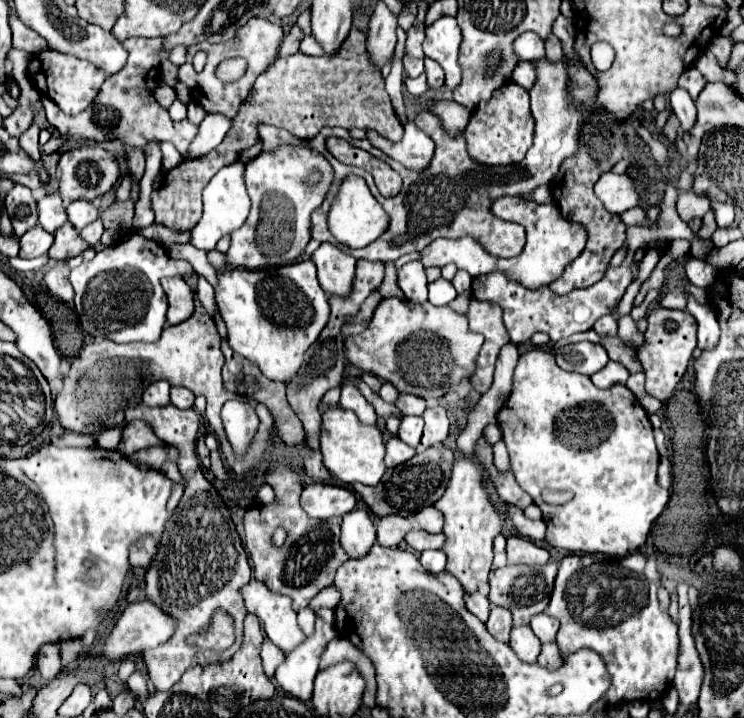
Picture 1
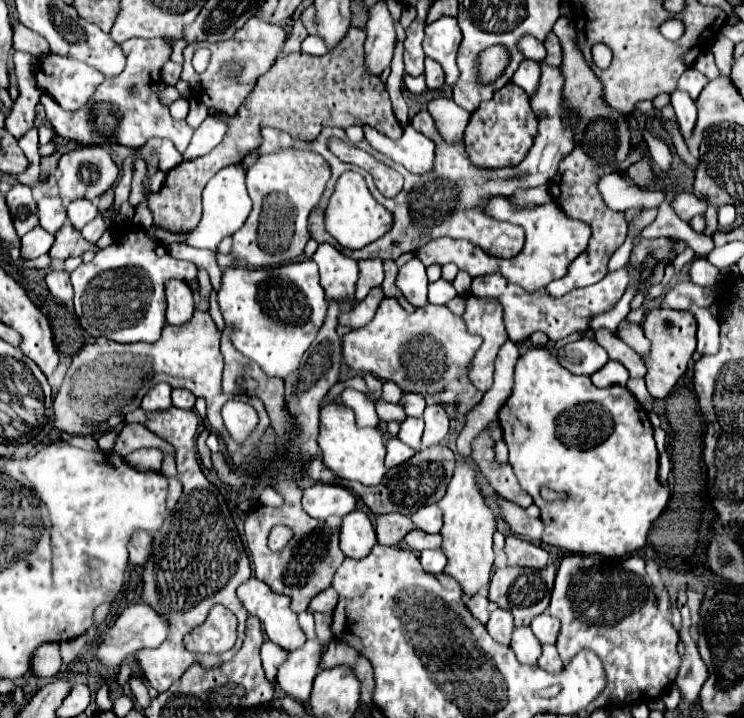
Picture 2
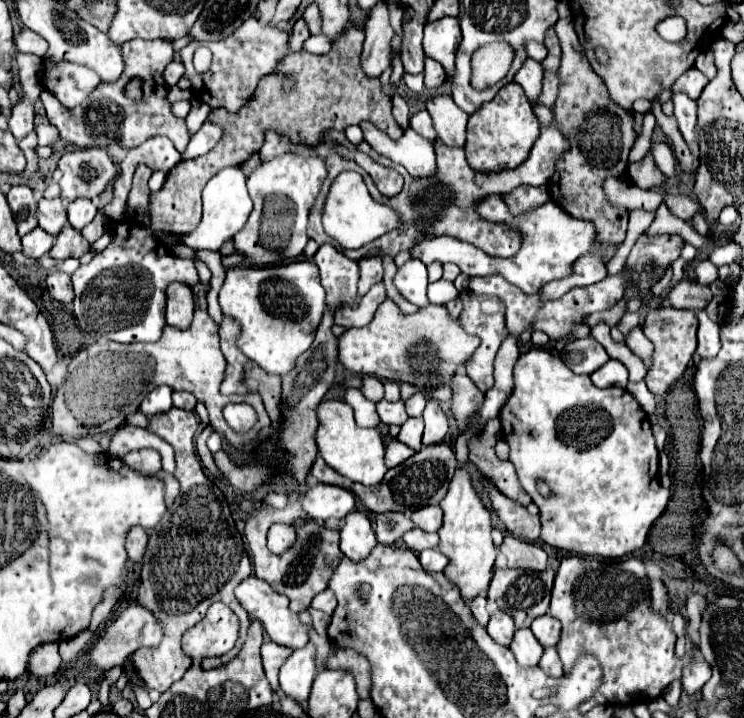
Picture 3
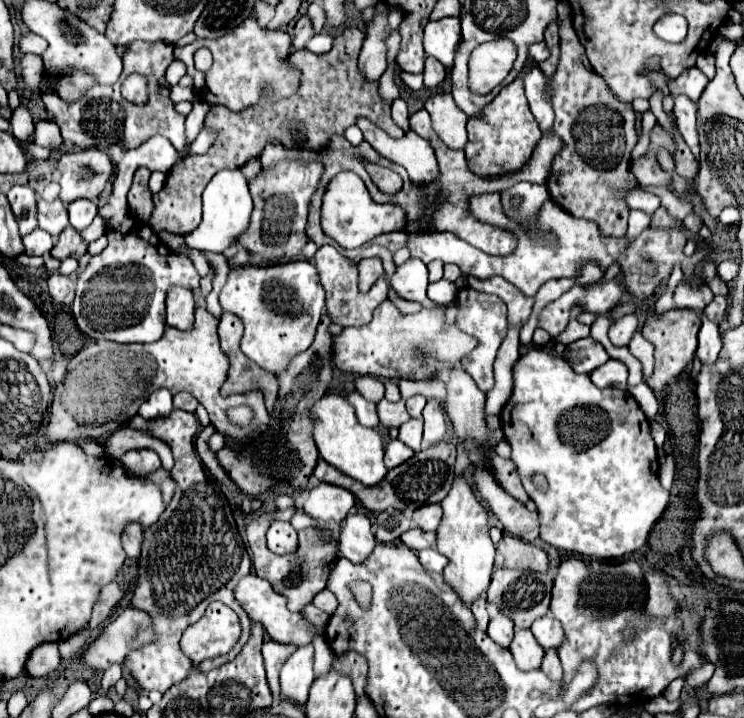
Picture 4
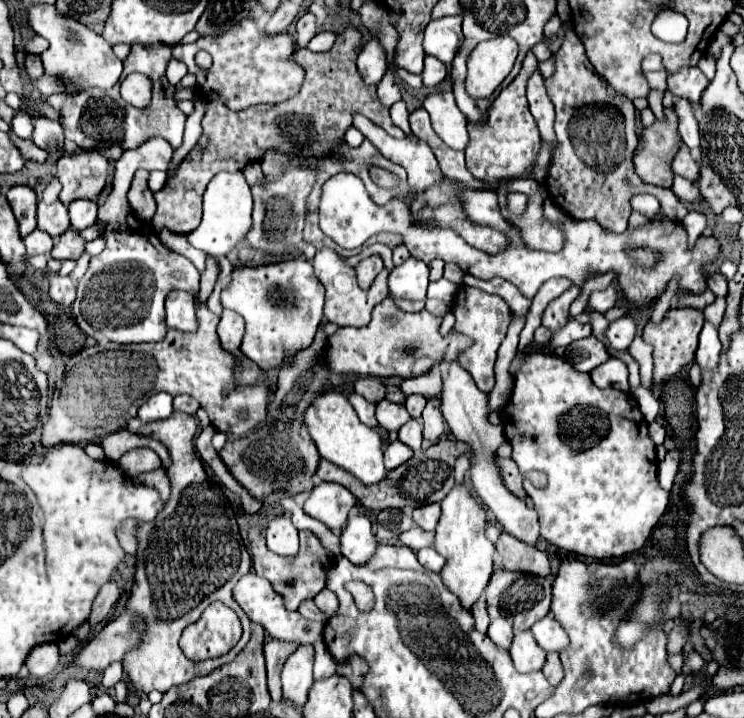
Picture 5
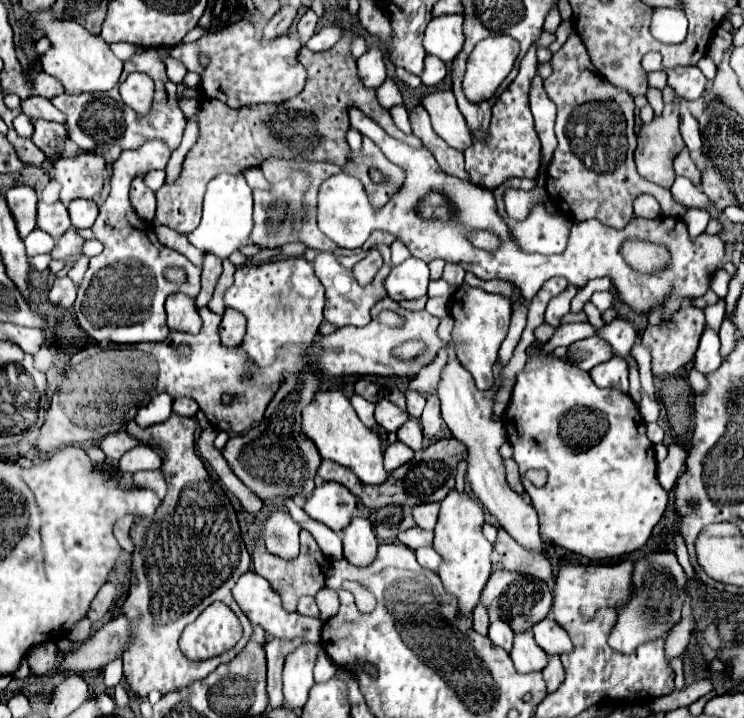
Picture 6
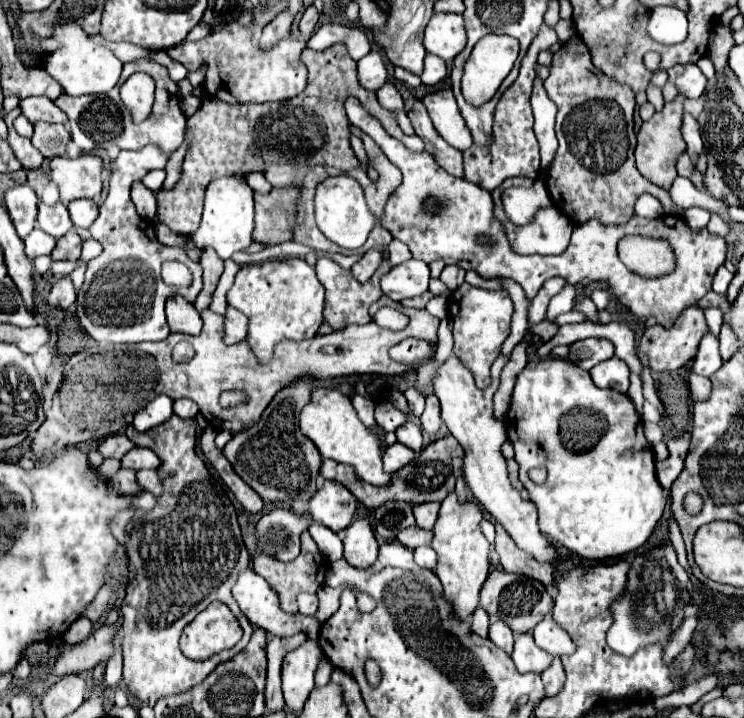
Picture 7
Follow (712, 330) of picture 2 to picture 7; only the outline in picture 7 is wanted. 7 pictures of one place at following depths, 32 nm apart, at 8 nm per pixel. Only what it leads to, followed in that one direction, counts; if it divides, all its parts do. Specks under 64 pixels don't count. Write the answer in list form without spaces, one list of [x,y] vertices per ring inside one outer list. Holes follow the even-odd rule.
[[[708,332],[700,342],[698,354],[696,354],[694,364],[692,364],[692,372],[702,374],[702,376],[710,376],[720,366],[722,366],[722,358],[718,352],[718,338],[712,332]]]

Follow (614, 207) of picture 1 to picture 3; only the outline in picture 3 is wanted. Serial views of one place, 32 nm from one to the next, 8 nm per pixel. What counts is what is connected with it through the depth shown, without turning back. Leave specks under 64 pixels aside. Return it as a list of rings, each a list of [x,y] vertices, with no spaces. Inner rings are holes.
[[[608,178],[602,184],[604,194],[612,206],[624,208],[624,210],[656,210],[662,204],[662,194],[652,190],[642,190],[632,182],[620,180],[620,178]]]

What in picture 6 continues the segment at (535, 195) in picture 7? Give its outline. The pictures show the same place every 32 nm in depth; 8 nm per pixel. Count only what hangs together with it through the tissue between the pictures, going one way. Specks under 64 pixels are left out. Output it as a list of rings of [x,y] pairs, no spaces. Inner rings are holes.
[[[544,178],[536,180],[538,186],[532,190],[532,192],[524,192],[524,190],[514,190],[514,188],[508,188],[506,194],[504,194],[504,202],[506,202],[506,212],[510,218],[516,218],[516,220],[524,220],[530,212],[530,208],[536,204],[536,202],[546,202],[546,190],[544,190]]]

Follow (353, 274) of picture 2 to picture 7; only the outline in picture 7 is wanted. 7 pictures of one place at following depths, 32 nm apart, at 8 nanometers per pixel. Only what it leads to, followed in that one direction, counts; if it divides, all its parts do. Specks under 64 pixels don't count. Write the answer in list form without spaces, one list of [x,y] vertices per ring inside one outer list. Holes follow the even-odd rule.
[[[322,256],[318,258],[316,262],[316,276],[318,280],[322,282],[322,286],[326,288],[326,306],[324,306],[324,320],[334,328],[334,330],[340,330],[340,328],[346,328],[348,324],[368,324],[370,314],[368,314],[368,308],[382,296],[380,292],[380,276],[388,274],[390,272],[390,264],[388,259],[383,256],[382,266],[379,266],[378,272],[375,272],[373,277],[368,281],[368,284],[358,284],[352,276],[350,270],[344,270],[342,266],[338,266],[332,258],[328,256]]]

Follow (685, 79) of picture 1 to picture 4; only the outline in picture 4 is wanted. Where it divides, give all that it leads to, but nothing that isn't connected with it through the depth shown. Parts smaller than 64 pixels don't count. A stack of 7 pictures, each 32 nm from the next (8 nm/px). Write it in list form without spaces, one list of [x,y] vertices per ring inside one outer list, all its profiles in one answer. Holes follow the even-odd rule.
[[[688,68],[676,80],[672,80],[668,84],[668,88],[670,88],[672,96],[686,94],[690,100],[696,102],[700,98],[702,90],[706,88],[706,84],[708,84],[708,78],[698,68]]]

